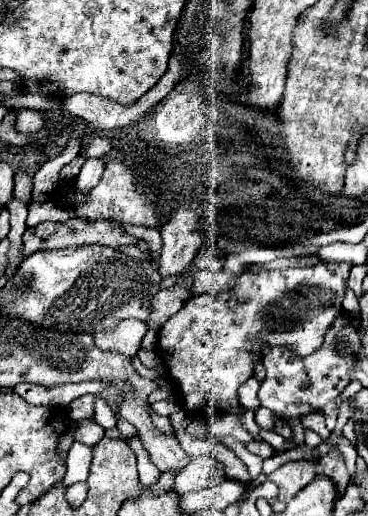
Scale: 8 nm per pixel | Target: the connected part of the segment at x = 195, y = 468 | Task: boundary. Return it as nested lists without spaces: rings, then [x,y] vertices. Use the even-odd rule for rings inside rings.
[[[193,460],[175,478],[175,490],[181,494],[191,492],[191,490],[209,488],[209,486],[211,486],[211,468],[203,460]]]

